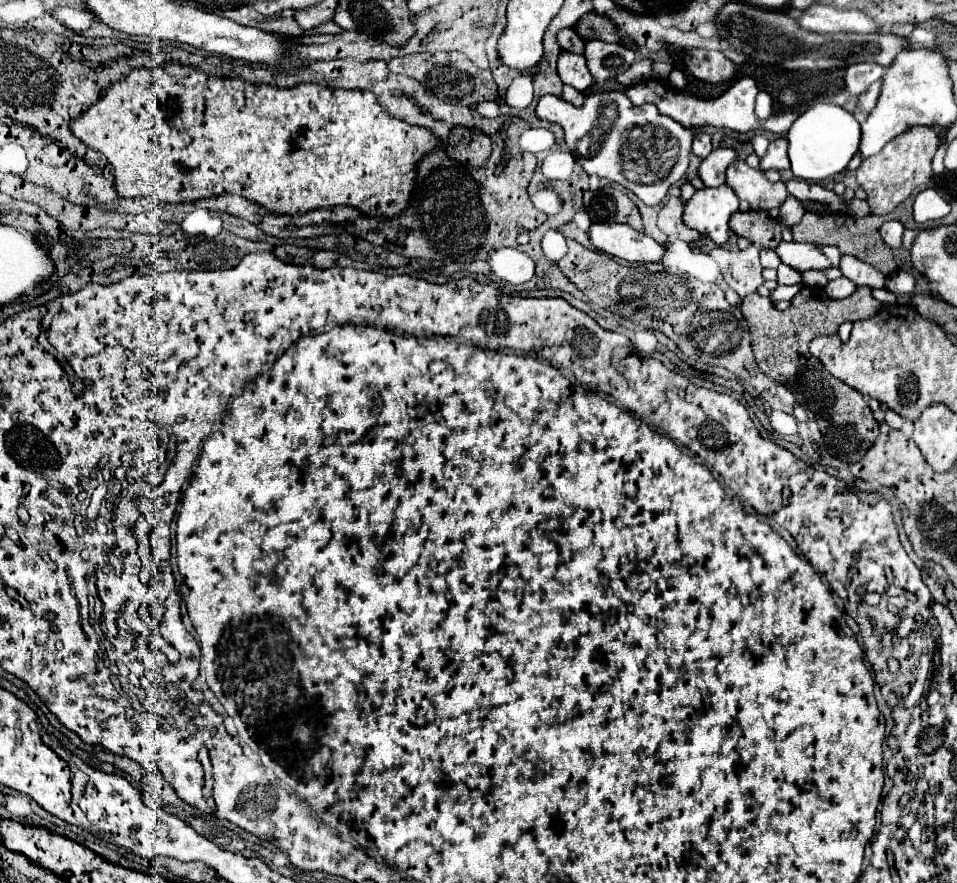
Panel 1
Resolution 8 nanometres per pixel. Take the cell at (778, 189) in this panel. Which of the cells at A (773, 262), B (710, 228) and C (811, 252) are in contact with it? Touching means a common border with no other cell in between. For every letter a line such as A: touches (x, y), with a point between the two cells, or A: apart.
A: apart
B: touches (735, 193)
C: apart

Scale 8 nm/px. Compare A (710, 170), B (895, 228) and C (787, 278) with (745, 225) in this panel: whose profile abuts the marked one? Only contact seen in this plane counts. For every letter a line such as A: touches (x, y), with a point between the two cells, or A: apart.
A: apart
B: apart
C: apart

